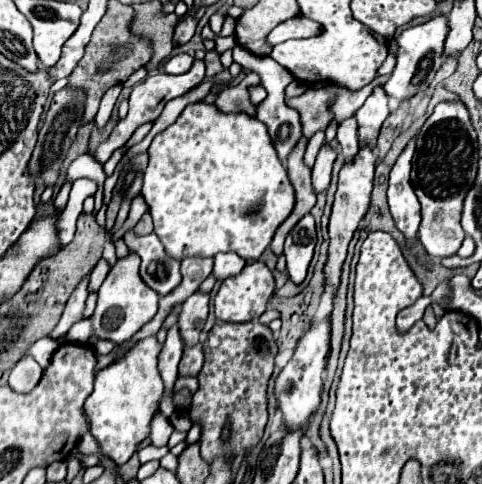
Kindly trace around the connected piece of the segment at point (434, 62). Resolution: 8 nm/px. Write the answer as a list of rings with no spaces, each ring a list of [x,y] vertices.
[[[436,16],[436,18],[428,20],[426,24],[410,26],[400,36],[396,36],[400,50],[398,50],[396,68],[390,76],[390,80],[384,84],[384,90],[386,90],[388,96],[408,100],[408,98],[424,92],[430,86],[430,82],[434,80],[434,76],[436,76],[436,72],[442,64],[442,48],[444,48],[446,32],[448,32],[448,18]]]

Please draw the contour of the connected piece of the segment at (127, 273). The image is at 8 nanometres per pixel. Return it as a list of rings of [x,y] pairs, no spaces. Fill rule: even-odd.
[[[128,250],[124,258],[118,258],[118,262],[110,268],[106,280],[102,282],[98,290],[98,304],[94,316],[72,324],[67,336],[70,342],[85,344],[92,334],[96,334],[98,338],[106,338],[112,340],[114,344],[120,344],[124,340],[130,340],[146,322],[150,322],[156,310],[158,310],[158,292],[154,292],[150,286],[144,284],[144,280],[140,278],[140,258],[136,252]]]

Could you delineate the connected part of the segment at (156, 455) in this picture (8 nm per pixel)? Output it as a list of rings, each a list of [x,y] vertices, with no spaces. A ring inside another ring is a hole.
[[[148,444],[146,448],[142,448],[140,452],[138,452],[138,456],[140,456],[140,464],[144,464],[144,462],[148,462],[148,460],[160,460],[164,454],[168,454],[170,452],[170,448],[168,446],[152,446],[152,444]]]

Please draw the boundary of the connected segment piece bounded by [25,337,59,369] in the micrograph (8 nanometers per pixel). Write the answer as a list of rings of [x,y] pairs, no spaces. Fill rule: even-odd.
[[[49,337],[36,341],[25,355],[34,356],[34,359],[44,369],[50,363],[52,355],[58,349],[59,343]]]

